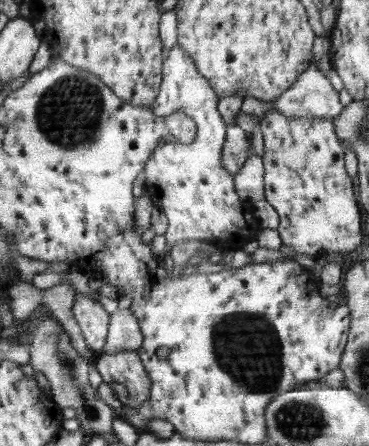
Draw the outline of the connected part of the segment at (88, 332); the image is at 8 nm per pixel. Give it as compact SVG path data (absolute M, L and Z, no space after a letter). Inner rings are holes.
M78 292L73 300L73 313L81 325L87 344L91 350L99 353L108 344L112 314L97 300Z

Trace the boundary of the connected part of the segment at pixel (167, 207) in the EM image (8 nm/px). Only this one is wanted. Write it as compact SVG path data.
M181 43L175 44L175 46L170 50L169 56L164 60L164 82L161 85L160 96L157 97L156 102L150 107L155 111L157 116L168 117L170 114L176 112L183 112L192 116L194 121L198 126L198 133L196 139L191 144L182 144L181 142L175 142L174 144L166 145L165 148L156 149L152 154L152 157L149 159L149 163L147 163L147 167L145 167L145 188L149 195L152 197L152 203L159 209L164 212L166 218L168 219L168 228L166 233L164 234L167 244L170 246L175 246L179 241L189 241L195 240L203 242L204 244L213 244L217 248L239 248L239 246L243 246L243 244L247 244L255 239L253 236L255 234L259 234L255 228L253 228L253 224L249 224L251 220L253 220L253 208L243 208L243 202L239 204L239 194L237 193L237 184L235 183L235 176L231 175L227 168L223 167L222 154L224 149L224 144L226 138L228 137L228 127L229 124L224 119L224 116L221 114L221 111L218 109L218 104L220 101L220 95L217 94L217 91L212 87L212 83L209 82L208 78L205 78L204 74L201 74L201 71L197 68L197 63L195 59L181 46Z

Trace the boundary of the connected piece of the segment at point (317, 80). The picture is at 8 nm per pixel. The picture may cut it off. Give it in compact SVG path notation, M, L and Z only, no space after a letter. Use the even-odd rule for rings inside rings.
M313 63L309 70L300 76L285 94L277 97L273 109L279 109L288 117L329 117L335 119L345 110L346 105L341 102L340 92L331 86L331 80Z

